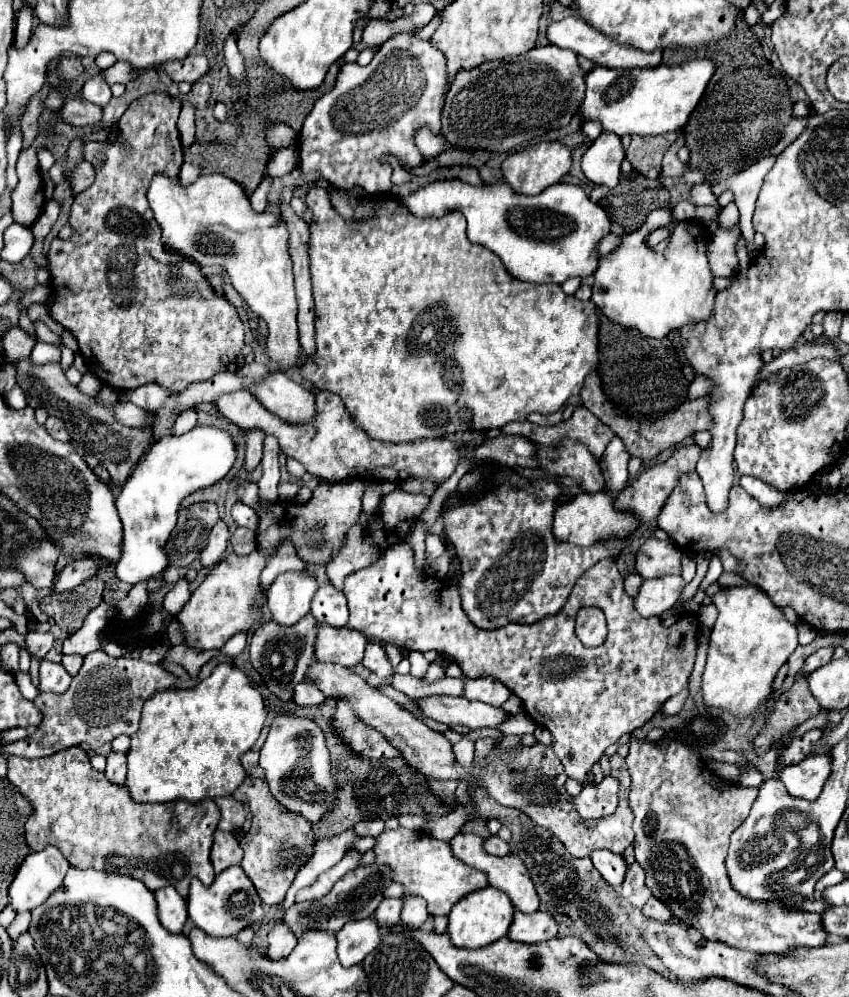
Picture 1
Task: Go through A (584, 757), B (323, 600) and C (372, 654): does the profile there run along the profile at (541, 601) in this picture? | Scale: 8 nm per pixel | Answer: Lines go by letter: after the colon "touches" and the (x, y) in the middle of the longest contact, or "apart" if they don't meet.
A: touches (530, 622)
B: apart
C: apart

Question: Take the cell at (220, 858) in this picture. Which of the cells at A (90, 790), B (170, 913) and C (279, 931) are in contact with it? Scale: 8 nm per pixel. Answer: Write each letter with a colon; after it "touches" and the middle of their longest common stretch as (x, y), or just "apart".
A: touches (209, 853)
B: apart
C: apart

